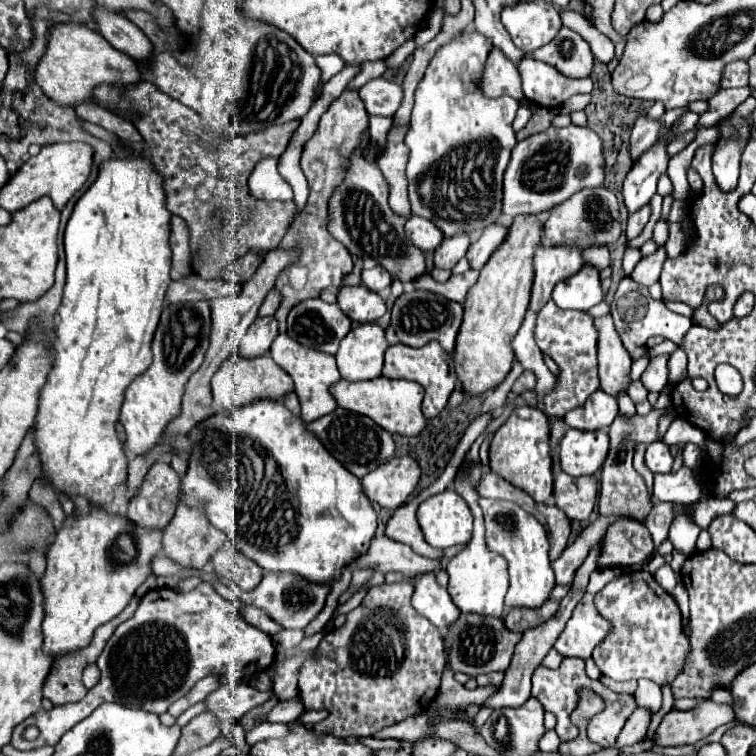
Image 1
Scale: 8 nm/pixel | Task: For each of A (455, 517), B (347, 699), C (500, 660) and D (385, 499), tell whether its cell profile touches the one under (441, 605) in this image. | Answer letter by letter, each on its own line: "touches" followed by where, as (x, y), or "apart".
A: apart
B: touches (420, 613)
C: touches (452, 623)
D: apart

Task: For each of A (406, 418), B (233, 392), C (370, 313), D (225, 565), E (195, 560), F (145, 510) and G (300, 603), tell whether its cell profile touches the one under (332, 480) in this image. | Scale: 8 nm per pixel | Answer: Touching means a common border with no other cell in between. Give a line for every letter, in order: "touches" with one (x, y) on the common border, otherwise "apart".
A: apart
B: touches (249, 404)
C: apart
D: touches (251, 559)
E: touches (205, 514)
F: touches (181, 488)
G: touches (298, 576)

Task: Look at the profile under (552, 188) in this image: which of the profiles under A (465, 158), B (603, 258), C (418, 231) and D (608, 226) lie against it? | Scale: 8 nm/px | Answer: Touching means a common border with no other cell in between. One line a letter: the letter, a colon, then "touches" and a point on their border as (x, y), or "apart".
A: touches (502, 177)
B: apart
C: apart
D: touches (572, 195)

